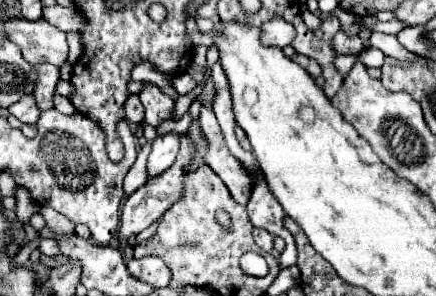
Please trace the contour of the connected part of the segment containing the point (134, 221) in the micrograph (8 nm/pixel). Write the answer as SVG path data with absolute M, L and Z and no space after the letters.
M179 135L179 137L181 137L181 149L179 149L179 155L177 155L175 163L171 165L171 169L165 171L161 177L157 177L157 179L145 183L143 187L139 187L139 189L125 201L123 211L121 211L119 241L125 241L125 239L129 239L131 235L137 235L137 233L141 233L143 229L147 229L151 223L155 223L159 217L163 217L163 213L165 213L177 199L181 199L185 173L191 169L193 159L195 159L195 143L189 139L189 135Z

